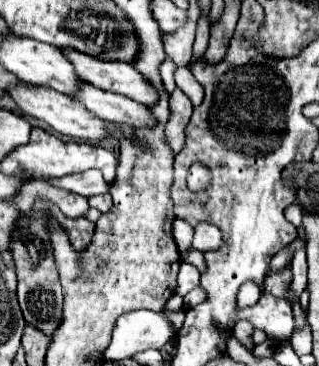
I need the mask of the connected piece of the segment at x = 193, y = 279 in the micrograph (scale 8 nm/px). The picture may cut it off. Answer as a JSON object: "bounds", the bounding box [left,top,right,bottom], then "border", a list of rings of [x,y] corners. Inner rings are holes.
{"bounds":[175,262,200,297],"border":[[[182,262],[180,265],[177,277],[177,289],[175,292],[182,297],[191,289],[199,286],[200,272],[198,269],[187,262]]]}

